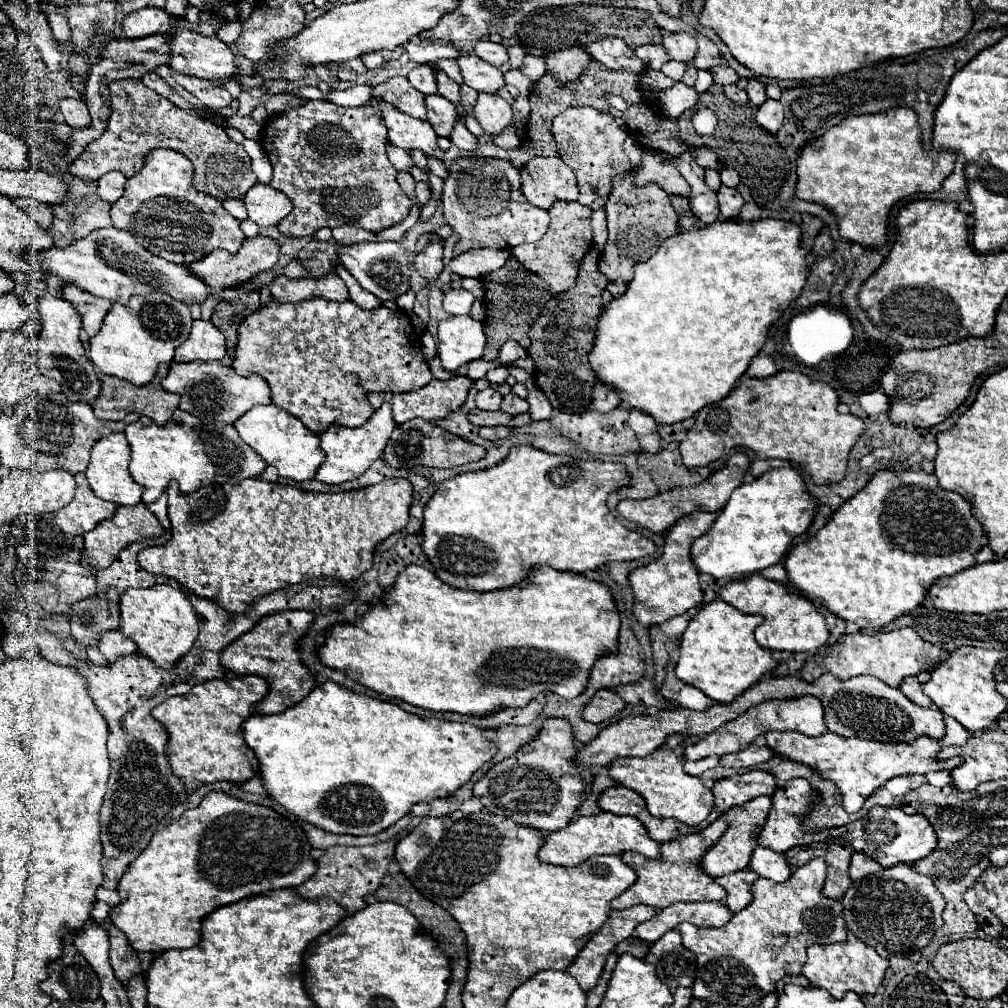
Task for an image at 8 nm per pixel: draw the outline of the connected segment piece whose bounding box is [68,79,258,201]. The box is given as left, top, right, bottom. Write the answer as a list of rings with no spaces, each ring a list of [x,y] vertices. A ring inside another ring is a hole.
[[[138,79],[112,81],[110,95],[112,95],[112,115],[108,119],[108,127],[104,135],[92,141],[84,149],[84,153],[68,167],[70,175],[82,181],[96,181],[108,171],[120,171],[126,177],[132,177],[142,169],[148,151],[166,147],[184,153],[184,157],[192,161],[194,189],[218,201],[240,199],[252,185],[258,183],[244,147],[234,143],[224,133],[224,129],[216,127],[214,123],[178,109],[168,99],[158,97]]]

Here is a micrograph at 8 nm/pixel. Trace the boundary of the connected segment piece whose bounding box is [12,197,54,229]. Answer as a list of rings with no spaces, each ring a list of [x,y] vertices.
[[[16,197],[12,203],[18,205],[20,209],[24,209],[42,229],[48,229],[52,225],[52,221],[54,221],[52,209],[48,205],[44,205],[44,203],[36,203],[34,199],[24,199],[24,197]]]

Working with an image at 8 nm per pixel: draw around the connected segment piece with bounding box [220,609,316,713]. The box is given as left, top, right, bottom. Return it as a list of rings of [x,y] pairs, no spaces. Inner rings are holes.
[[[282,611],[282,613],[274,613],[264,617],[250,633],[242,635],[240,639],[236,639],[234,643],[230,643],[222,653],[222,663],[238,675],[260,675],[264,679],[268,679],[270,683],[270,691],[264,697],[264,701],[260,701],[256,705],[258,713],[280,713],[286,711],[288,707],[300,703],[304,697],[310,695],[310,691],[316,687],[314,675],[310,673],[310,669],[302,663],[300,653],[296,651],[296,643],[300,637],[304,637],[308,633],[308,629],[314,623],[314,615],[310,611]]]

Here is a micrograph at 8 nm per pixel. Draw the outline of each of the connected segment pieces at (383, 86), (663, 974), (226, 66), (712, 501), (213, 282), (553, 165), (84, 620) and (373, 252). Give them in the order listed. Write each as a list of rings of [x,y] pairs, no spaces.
[[[396,75],[388,81],[376,85],[372,89],[372,97],[392,103],[398,111],[416,117],[420,121],[426,121],[426,105],[424,105],[424,93],[416,91],[406,77]]]
[[[678,929],[668,931],[656,943],[652,943],[650,953],[644,959],[656,965],[658,977],[670,989],[694,983],[696,955],[682,945],[682,937]]]
[[[178,31],[168,39],[170,45],[170,67],[184,75],[194,75],[200,79],[228,79],[228,77],[240,77],[240,63],[230,51],[226,43],[222,43],[218,37],[204,37],[192,31]]]
[[[736,453],[728,459],[728,463],[718,469],[716,473],[712,473],[708,479],[704,479],[700,485],[694,485],[694,487],[684,487],[684,489],[672,489],[672,491],[666,491],[666,493],[660,493],[656,497],[650,497],[650,499],[642,499],[642,501],[620,501],[618,505],[618,513],[640,525],[640,527],[646,527],[654,533],[660,533],[660,531],[666,531],[670,529],[682,515],[688,515],[688,513],[694,513],[694,511],[708,511],[708,513],[718,513],[724,509],[724,505],[728,503],[730,499],[730,493],[742,485],[742,479],[744,479],[744,473],[746,469],[750,467],[750,459],[744,455],[744,453]]]
[[[250,237],[250,239],[244,239],[244,245],[242,249],[236,253],[236,255],[230,255],[228,251],[222,251],[222,249],[216,249],[212,251],[210,255],[206,255],[204,259],[188,265],[190,271],[194,275],[198,275],[210,289],[210,293],[218,293],[220,289],[228,289],[228,287],[240,287],[244,285],[246,281],[258,277],[260,273],[264,271],[270,271],[276,261],[278,261],[278,251],[280,251],[280,245],[276,239],[270,239],[270,237]]]
[[[534,157],[520,169],[522,191],[532,205],[550,209],[556,201],[576,201],[576,175],[560,157]]]
[[[108,591],[104,597],[90,597],[70,609],[72,639],[80,647],[94,647],[106,631],[120,629],[118,593]]]
[[[380,241],[380,243],[354,243],[340,245],[336,243],[338,263],[372,295],[382,301],[396,301],[400,295],[410,291],[410,259],[406,249],[398,241]]]

